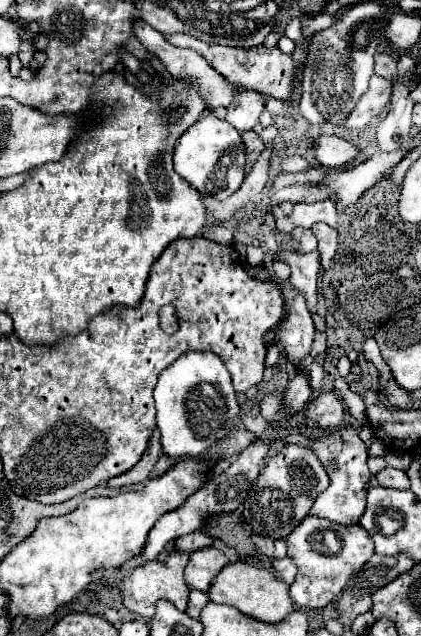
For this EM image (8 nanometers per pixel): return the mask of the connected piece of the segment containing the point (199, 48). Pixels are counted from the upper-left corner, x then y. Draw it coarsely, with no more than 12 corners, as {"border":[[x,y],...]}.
{"border":[[186,34],[196,50],[228,82],[288,102],[312,38],[292,54],[276,46],[230,48]]}

